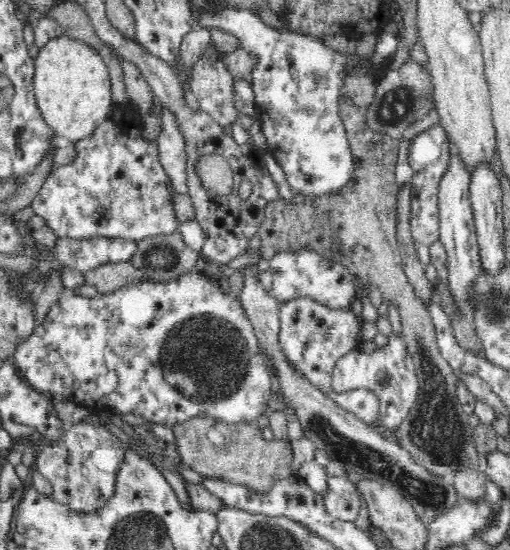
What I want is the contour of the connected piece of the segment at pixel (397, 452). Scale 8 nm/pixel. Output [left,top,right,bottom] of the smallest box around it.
[240,264,461,524]

